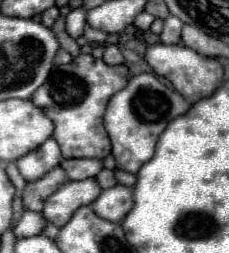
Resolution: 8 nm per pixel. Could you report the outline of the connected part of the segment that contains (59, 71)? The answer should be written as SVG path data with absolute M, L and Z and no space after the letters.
M79 54L69 64L57 66L51 70L51 76L47 78L47 82L43 86L39 86L39 90L35 90L31 100L37 106L41 106L41 110L53 120L53 124L55 124L53 138L59 142L63 158L99 158L99 160L103 160L107 154L111 154L111 142L109 142L107 130L103 128L103 114L105 114L109 98L115 92L123 90L127 86L129 78L131 78L131 74L125 64L107 66L101 58L93 58L91 54Z

